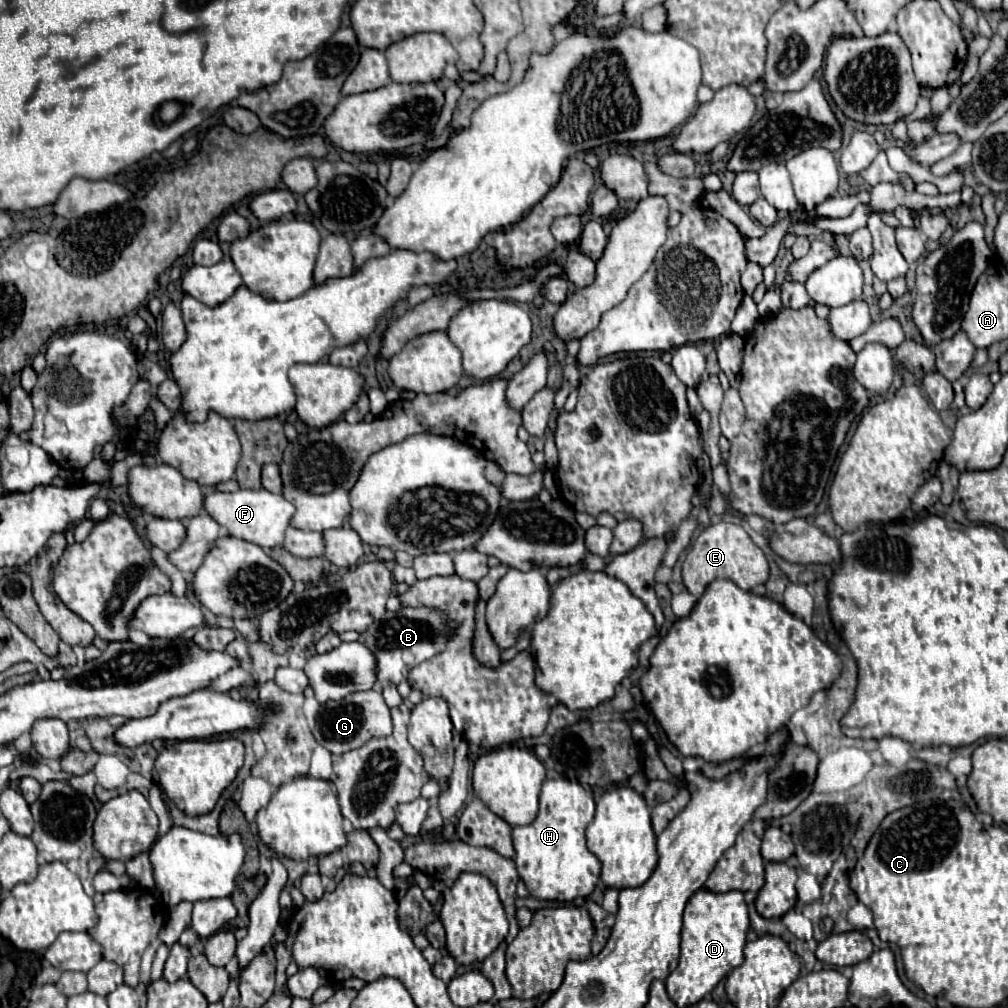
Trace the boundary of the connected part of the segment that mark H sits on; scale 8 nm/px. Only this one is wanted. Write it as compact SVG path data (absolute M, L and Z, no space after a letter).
M561 776L543 783L535 821L525 827L513 827L513 861L533 897L571 903L577 897L591 895L601 875L599 859L585 845L585 829L593 821L595 809L591 791L583 789L577 780Z

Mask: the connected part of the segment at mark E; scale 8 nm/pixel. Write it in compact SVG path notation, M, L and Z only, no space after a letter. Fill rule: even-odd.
M721 521L717 525L705 527L699 533L699 537L695 539L695 543L691 545L691 549L687 553L687 559L685 559L681 571L683 571L683 583L685 583L687 591L693 593L695 597L701 597L701 593L713 579L729 579L743 591L751 591L753 587L767 581L769 563L767 563L763 551L751 541L751 537L745 533L745 529L741 525Z

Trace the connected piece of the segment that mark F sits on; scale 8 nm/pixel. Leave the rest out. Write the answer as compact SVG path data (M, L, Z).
M239 489L235 493L223 493L223 491L209 491L203 501L203 509L235 539L243 539L249 543L255 543L259 547L279 547L285 529L289 527L289 521L293 517L293 505L283 499L283 495L269 493L267 489L259 491L245 491Z

